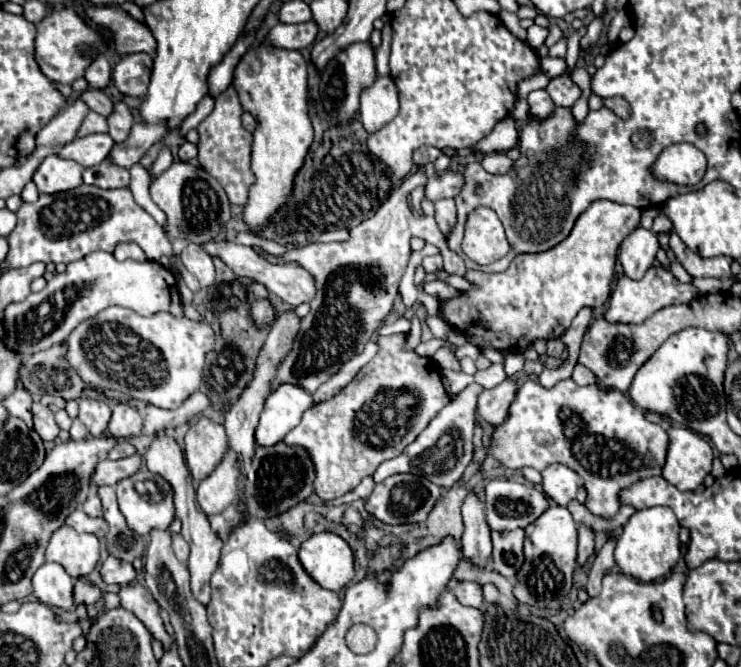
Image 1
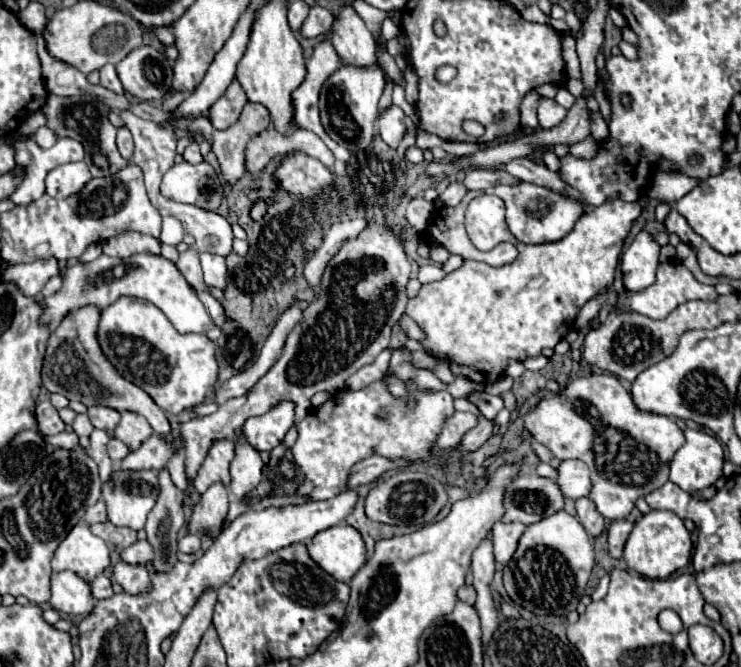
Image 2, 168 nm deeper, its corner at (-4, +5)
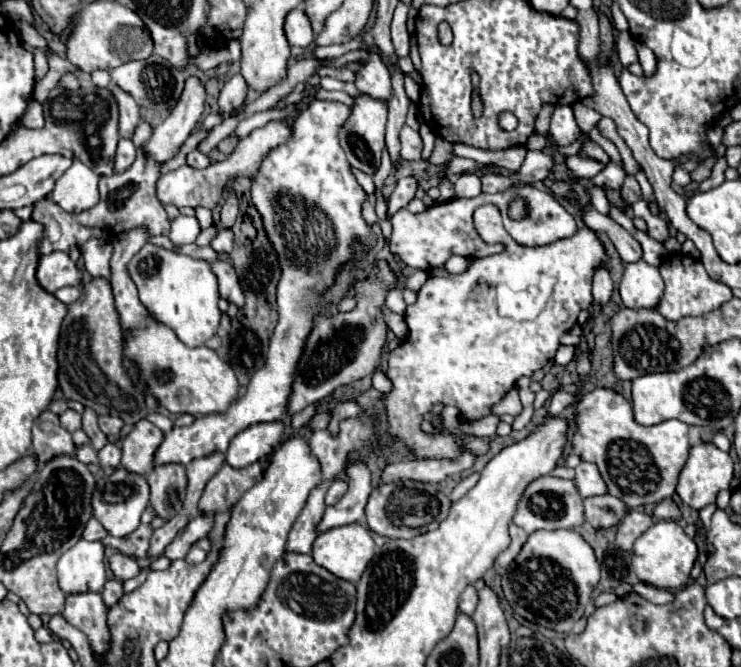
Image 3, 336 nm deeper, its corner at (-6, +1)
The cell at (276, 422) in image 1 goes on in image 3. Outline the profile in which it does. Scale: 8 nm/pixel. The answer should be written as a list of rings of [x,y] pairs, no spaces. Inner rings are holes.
[[[280,420],[254,424],[242,430],[230,440],[230,446],[226,450],[226,464],[232,468],[244,468],[268,456],[278,446],[282,430],[284,424]]]

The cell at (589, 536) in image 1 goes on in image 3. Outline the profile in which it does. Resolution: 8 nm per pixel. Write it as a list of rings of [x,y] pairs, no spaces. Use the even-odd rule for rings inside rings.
[[[612,494],[586,498],[584,508],[586,508],[586,520],[598,530],[616,526],[618,520],[622,520],[628,514],[628,506],[620,498],[614,498]]]

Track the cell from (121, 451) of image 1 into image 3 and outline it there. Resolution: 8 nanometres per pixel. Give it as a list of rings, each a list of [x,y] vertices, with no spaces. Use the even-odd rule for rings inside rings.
[[[106,444],[102,450],[98,450],[98,458],[102,466],[120,466],[120,448]]]

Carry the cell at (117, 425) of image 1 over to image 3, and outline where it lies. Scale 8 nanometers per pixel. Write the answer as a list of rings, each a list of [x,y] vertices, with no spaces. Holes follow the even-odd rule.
[[[148,420],[136,422],[134,430],[122,442],[122,466],[134,474],[146,476],[154,468],[154,454],[164,434]]]

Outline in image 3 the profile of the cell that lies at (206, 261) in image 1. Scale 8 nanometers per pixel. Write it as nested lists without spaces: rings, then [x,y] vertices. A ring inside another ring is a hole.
[[[214,262],[212,264],[214,274],[218,276],[218,288],[220,288],[220,296],[226,298],[228,302],[236,304],[238,308],[244,306],[244,294],[236,276],[236,270],[232,264],[228,262]]]

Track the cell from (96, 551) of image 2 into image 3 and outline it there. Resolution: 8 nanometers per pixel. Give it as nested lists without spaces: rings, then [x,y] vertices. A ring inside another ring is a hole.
[[[78,540],[58,560],[58,582],[64,594],[102,592],[106,582],[104,544]]]

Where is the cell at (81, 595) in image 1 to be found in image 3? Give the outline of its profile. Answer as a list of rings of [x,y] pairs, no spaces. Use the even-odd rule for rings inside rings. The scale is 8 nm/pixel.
[[[108,580],[106,586],[104,586],[104,592],[102,592],[102,598],[106,602],[106,606],[114,606],[114,602],[118,602],[122,598],[124,590],[122,590],[122,580]]]

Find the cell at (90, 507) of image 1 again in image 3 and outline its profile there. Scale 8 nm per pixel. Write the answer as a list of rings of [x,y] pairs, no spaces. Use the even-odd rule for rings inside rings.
[[[90,518],[88,524],[86,524],[86,530],[84,530],[82,538],[84,540],[90,540],[90,542],[96,542],[96,540],[102,540],[106,536],[108,536],[108,532],[104,530],[104,526],[96,518]]]

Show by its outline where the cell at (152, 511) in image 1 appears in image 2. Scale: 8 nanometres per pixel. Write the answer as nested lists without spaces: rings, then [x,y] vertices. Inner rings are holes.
[[[114,470],[112,480],[102,486],[102,496],[106,500],[108,508],[108,520],[114,526],[128,526],[132,530],[144,528],[146,516],[156,504],[156,494],[160,492],[158,484],[158,472],[156,470],[142,470],[142,472],[132,472],[132,470]]]

